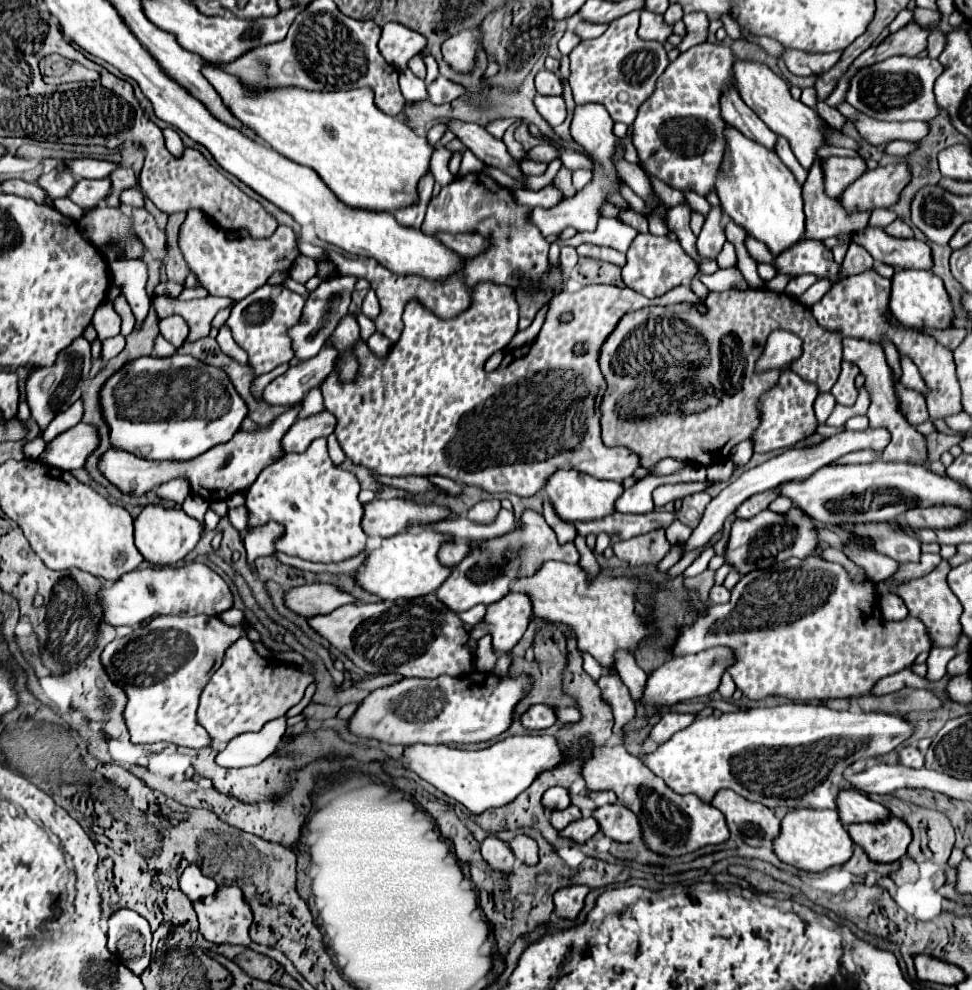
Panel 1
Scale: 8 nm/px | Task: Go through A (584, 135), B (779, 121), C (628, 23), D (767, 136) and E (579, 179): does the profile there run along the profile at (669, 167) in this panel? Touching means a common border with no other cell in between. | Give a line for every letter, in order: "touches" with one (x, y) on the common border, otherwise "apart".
A: touches (635, 149)
B: touches (735, 75)
C: touches (651, 94)
D: touches (720, 105)
E: apart

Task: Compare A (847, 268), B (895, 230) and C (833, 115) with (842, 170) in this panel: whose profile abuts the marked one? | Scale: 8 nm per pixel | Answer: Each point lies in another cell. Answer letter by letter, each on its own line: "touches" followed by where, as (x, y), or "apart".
A: apart
B: apart
C: apart

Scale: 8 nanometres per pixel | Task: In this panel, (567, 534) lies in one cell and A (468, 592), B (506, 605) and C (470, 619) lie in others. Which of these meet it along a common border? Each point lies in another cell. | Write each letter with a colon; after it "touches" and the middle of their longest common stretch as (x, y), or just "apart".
A: touches (554, 531)
B: apart
C: apart

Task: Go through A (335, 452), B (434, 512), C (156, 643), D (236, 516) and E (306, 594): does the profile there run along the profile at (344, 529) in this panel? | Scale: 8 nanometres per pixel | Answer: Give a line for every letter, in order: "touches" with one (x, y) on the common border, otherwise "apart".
A: touches (329, 456)
B: touches (361, 522)
C: apart
D: touches (246, 517)
E: apart

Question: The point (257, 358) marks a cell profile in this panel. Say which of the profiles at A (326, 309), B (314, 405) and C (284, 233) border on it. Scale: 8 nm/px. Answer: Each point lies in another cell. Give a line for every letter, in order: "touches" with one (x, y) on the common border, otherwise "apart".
A: touches (295, 324)
B: apart
C: touches (250, 293)

